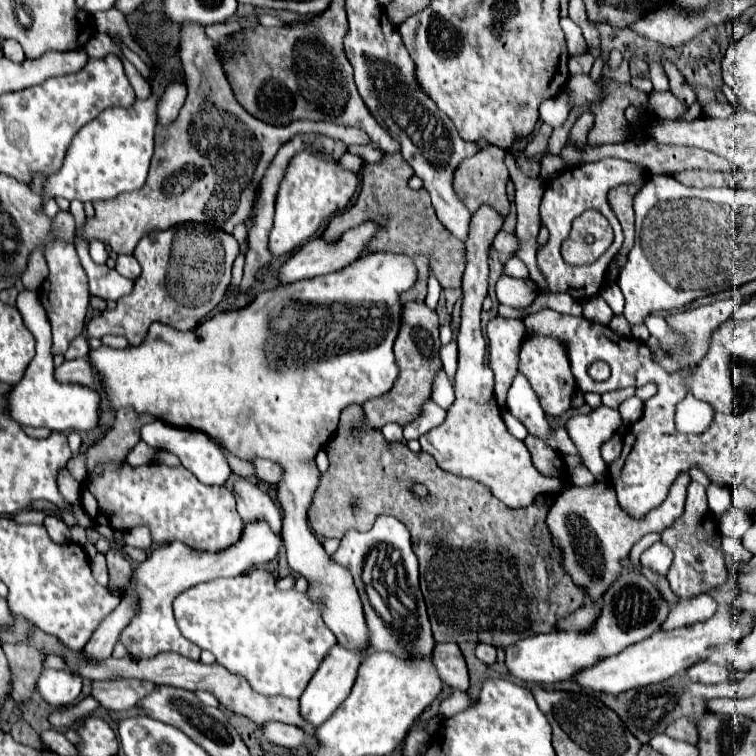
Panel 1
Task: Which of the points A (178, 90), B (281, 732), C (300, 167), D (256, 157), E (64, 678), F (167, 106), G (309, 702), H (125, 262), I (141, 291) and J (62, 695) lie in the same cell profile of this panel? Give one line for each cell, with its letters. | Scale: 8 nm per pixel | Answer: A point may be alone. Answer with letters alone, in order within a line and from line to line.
A F
B
C
D
E J
G
H
I

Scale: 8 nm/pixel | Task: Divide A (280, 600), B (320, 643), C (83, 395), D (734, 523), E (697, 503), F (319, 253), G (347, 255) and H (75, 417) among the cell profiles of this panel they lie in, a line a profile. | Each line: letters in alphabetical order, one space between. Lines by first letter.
A B
C H
D
E
F G

